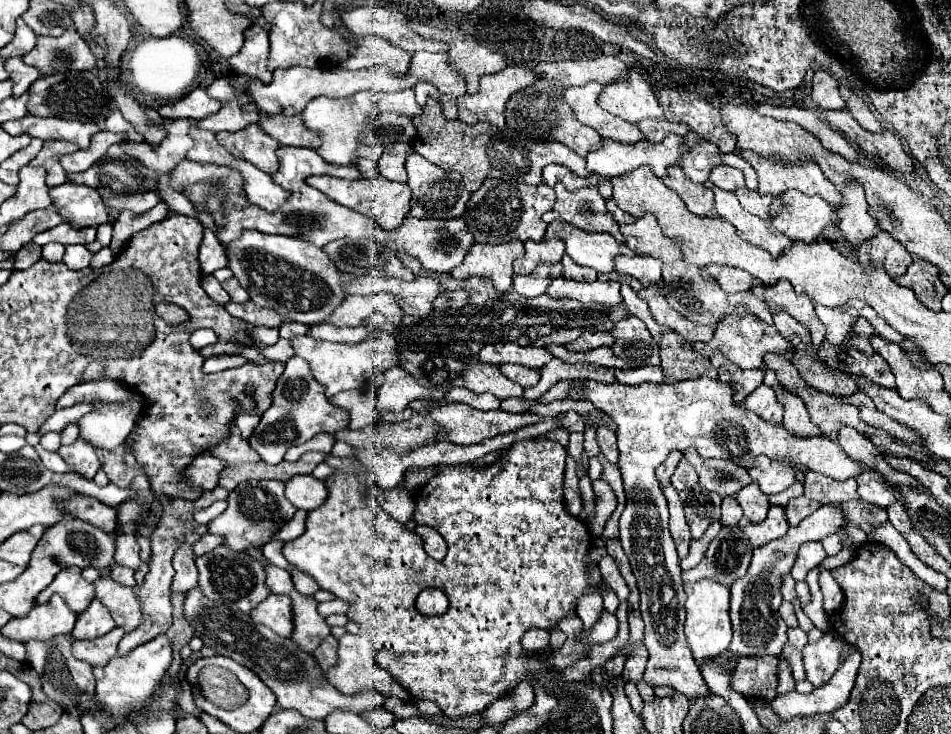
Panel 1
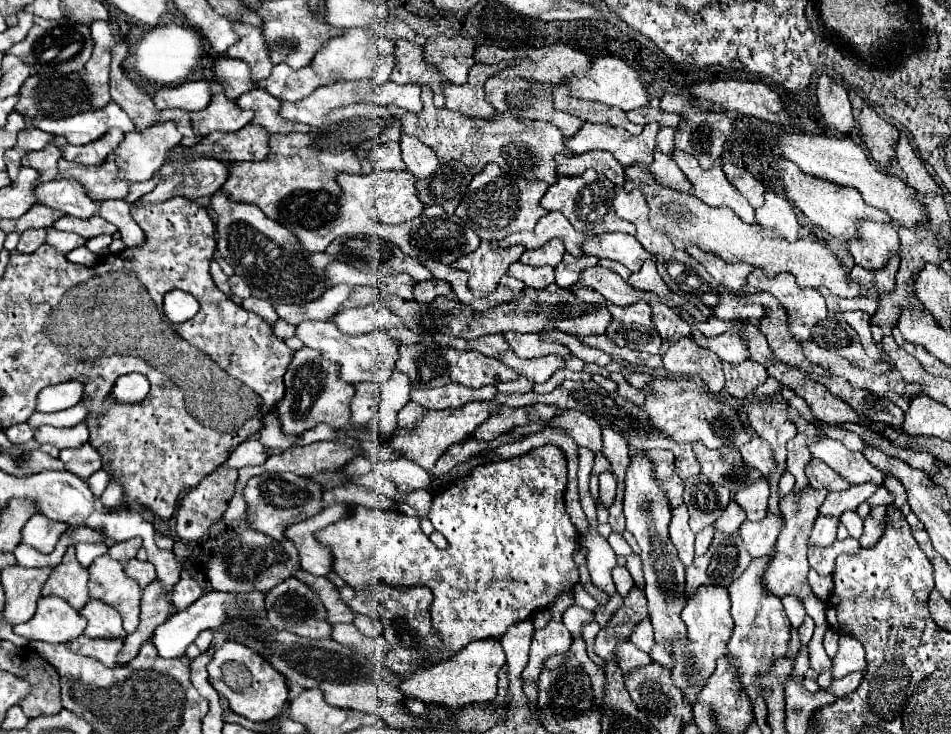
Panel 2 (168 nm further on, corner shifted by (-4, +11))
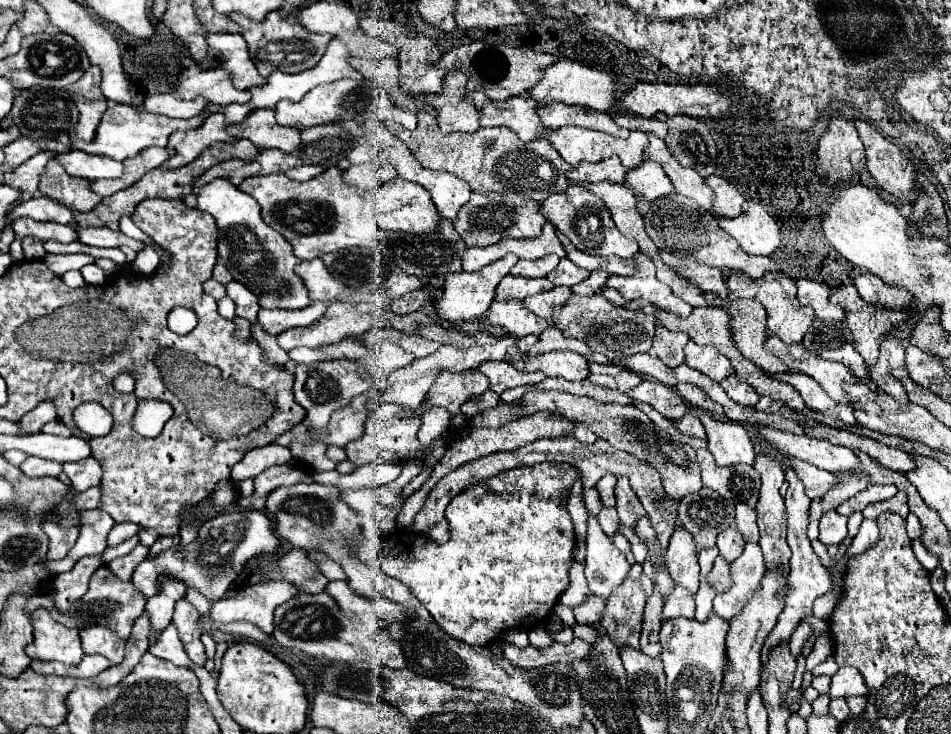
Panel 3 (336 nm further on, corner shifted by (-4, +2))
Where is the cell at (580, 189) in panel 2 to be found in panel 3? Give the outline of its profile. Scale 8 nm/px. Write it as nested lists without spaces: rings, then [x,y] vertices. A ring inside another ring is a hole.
[[[570,185],[566,193],[560,195],[550,195],[542,207],[540,207],[542,215],[554,223],[570,241],[572,245],[588,255],[598,255],[598,257],[608,257],[608,255],[616,255],[622,259],[630,259],[638,253],[638,245],[632,243],[630,239],[626,239],[614,225],[606,205],[592,195],[590,191],[586,191],[584,185]]]

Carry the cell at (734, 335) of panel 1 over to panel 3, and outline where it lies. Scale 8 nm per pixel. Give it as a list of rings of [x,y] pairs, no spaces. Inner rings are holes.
[[[688,341],[684,347],[684,363],[692,369],[702,371],[712,381],[722,381],[726,375],[732,375],[730,361],[714,347],[698,347],[694,341]]]

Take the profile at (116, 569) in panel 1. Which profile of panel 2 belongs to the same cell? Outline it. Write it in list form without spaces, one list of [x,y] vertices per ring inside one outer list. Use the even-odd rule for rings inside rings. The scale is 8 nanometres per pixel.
[[[138,558],[128,560],[128,562],[124,564],[124,572],[126,572],[132,580],[136,580],[142,588],[144,588],[148,582],[156,580],[156,570],[154,570],[154,566],[152,566],[150,562],[140,562]]]

